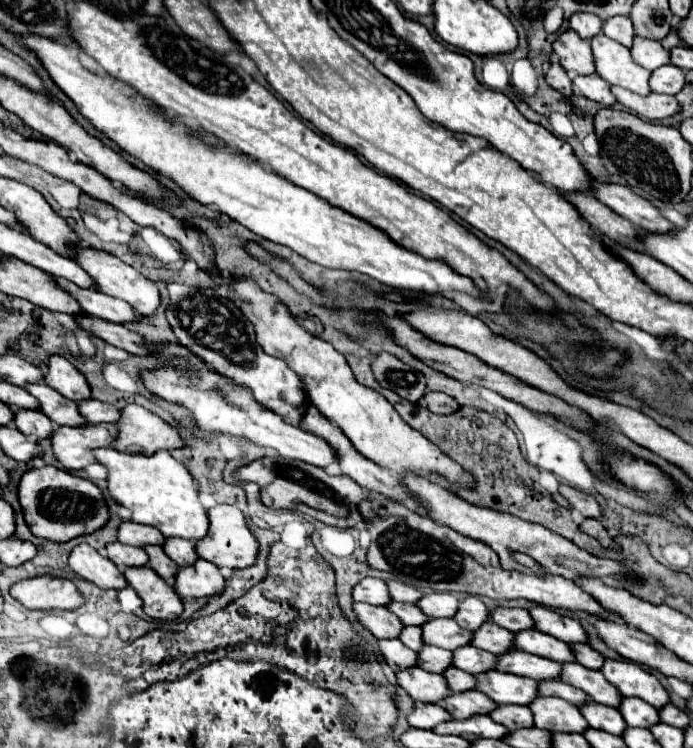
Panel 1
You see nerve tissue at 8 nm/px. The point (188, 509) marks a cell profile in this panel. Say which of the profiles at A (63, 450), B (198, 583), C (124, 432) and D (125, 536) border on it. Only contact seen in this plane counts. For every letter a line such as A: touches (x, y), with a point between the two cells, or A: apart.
A: touches (97, 447)
B: apart
C: touches (139, 452)
D: touches (149, 524)

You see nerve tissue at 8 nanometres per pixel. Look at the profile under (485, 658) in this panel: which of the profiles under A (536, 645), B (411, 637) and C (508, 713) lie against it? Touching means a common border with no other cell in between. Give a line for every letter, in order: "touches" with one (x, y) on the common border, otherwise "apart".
A: apart
B: apart
C: apart

